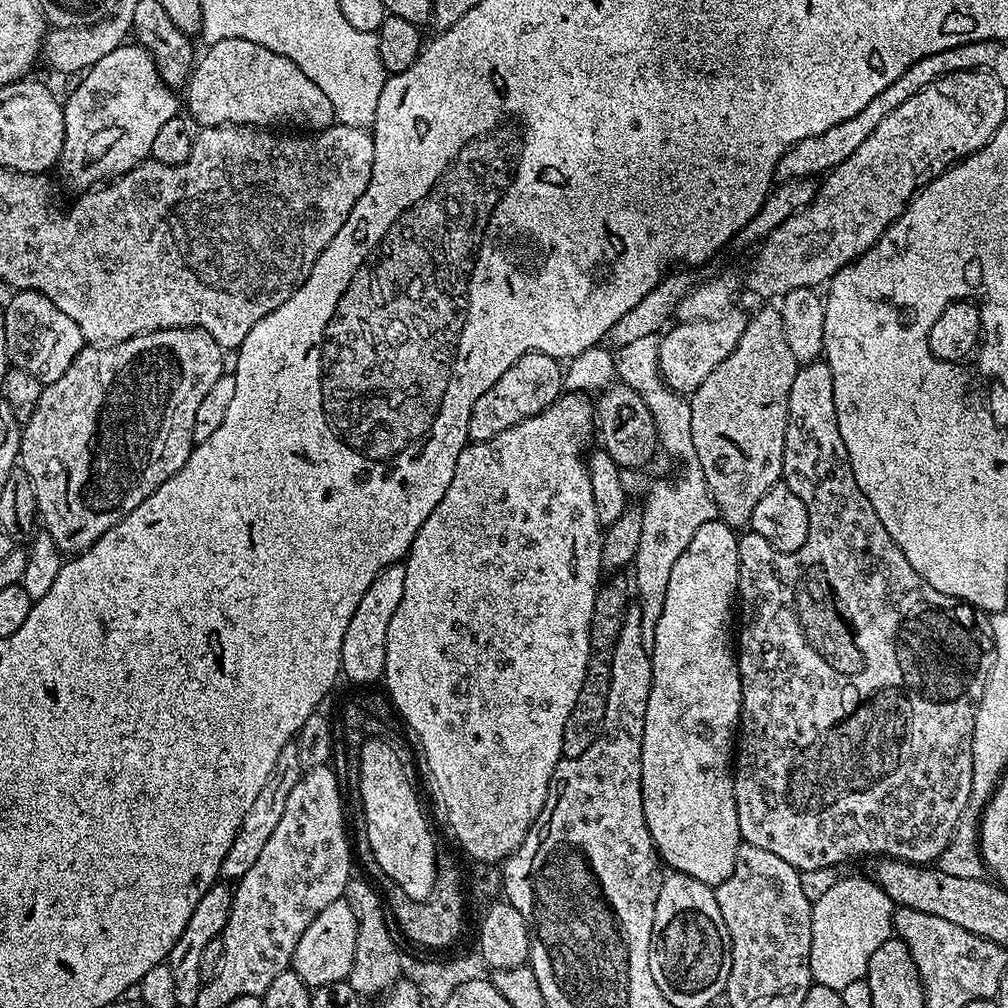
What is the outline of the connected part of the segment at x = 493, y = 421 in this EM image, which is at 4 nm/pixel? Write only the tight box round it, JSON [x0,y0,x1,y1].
[468,352,565,441]

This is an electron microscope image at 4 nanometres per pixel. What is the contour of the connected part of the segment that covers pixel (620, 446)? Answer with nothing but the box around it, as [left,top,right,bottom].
[594,382,658,469]

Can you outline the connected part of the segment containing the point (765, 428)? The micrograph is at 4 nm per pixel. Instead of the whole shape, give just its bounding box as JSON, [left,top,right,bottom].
[689,307,797,530]

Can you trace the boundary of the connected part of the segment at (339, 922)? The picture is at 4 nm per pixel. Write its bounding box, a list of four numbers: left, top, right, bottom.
[291,898,358,990]

